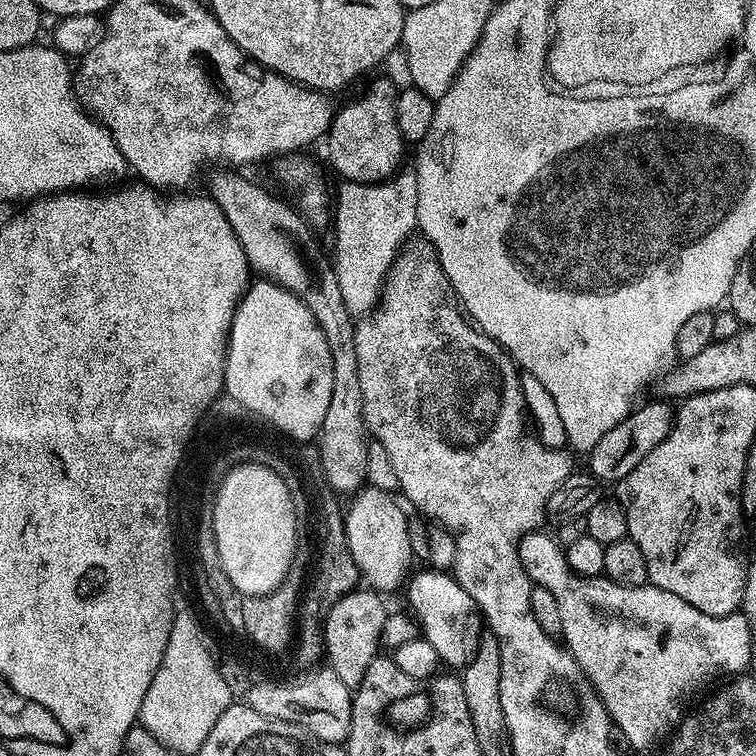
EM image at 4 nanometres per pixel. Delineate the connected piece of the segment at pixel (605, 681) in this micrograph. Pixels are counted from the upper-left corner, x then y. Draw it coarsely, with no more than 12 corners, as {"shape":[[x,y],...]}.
{"shape":[[551,535],[522,566],[638,751],[751,662],[743,614],[577,576]]}

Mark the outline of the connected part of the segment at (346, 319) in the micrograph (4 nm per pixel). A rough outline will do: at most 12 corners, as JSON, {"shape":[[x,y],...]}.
{"shape":[[220,166],[207,195],[249,269],[314,314],[334,366],[318,455],[337,494],[365,487],[370,433],[356,320],[295,207]]}

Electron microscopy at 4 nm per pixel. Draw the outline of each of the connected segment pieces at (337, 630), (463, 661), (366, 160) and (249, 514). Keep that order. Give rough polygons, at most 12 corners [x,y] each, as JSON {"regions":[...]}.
{"regions":[[[381,593],[346,594],[324,620],[326,664],[350,689],[381,651]],[[453,575],[411,577],[424,638],[456,670],[473,660],[483,616]],[[376,80],[333,115],[340,178],[380,184],[406,148],[397,85]],[[243,468],[213,513],[232,588],[263,592],[287,568],[280,480]]]}

